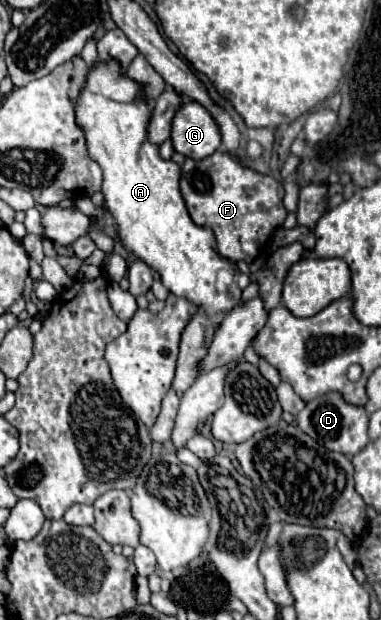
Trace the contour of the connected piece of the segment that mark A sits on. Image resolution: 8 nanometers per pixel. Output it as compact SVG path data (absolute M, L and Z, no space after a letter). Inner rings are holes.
M117 62L97 64L89 70L89 78L85 88L81 90L79 102L77 102L77 124L83 128L87 138L87 150L89 156L101 166L103 170L103 188L105 194L105 206L111 212L111 216L117 222L117 234L123 244L123 248L131 254L135 254L141 262L145 262L151 270L155 270L161 276L163 286L167 286L169 292L173 292L179 298L185 298L193 302L199 310L213 316L219 312L229 312L237 302L241 300L241 292L249 286L249 276L239 272L235 262L229 262L227 258L221 258L217 252L215 236L209 228L197 226L183 206L183 198L179 192L179 172L181 168L171 162L163 160L159 156L159 148L147 140L147 122L149 122L149 106L139 94L139 86L129 80L125 74L119 74ZM219 270L229 270L233 274L233 282L227 290L217 290L217 274Z

